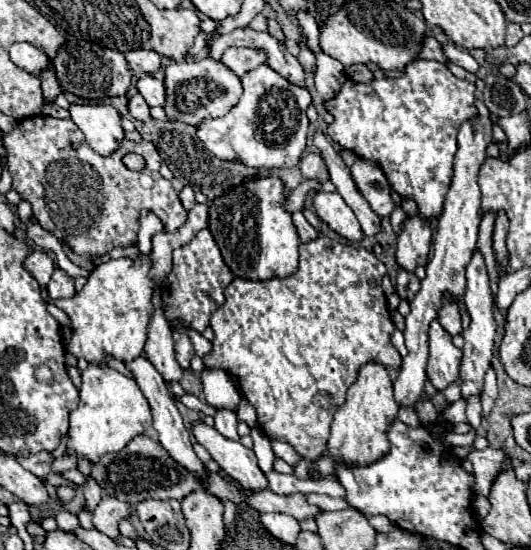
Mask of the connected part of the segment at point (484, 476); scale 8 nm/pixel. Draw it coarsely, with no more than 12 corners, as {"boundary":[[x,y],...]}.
{"boundary":[[500,448],[472,450],[474,494],[488,496],[492,482],[504,468]]}

